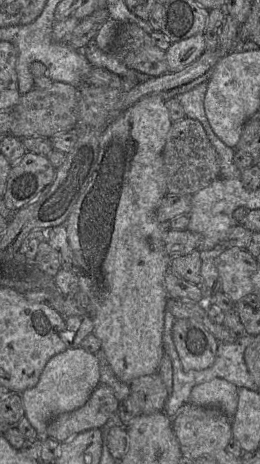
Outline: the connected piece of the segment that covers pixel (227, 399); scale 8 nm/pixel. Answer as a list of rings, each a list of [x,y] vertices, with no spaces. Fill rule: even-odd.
[[[214,378],[196,385],[190,394],[190,402],[202,407],[215,407],[229,419],[236,413],[238,387],[223,378]]]

